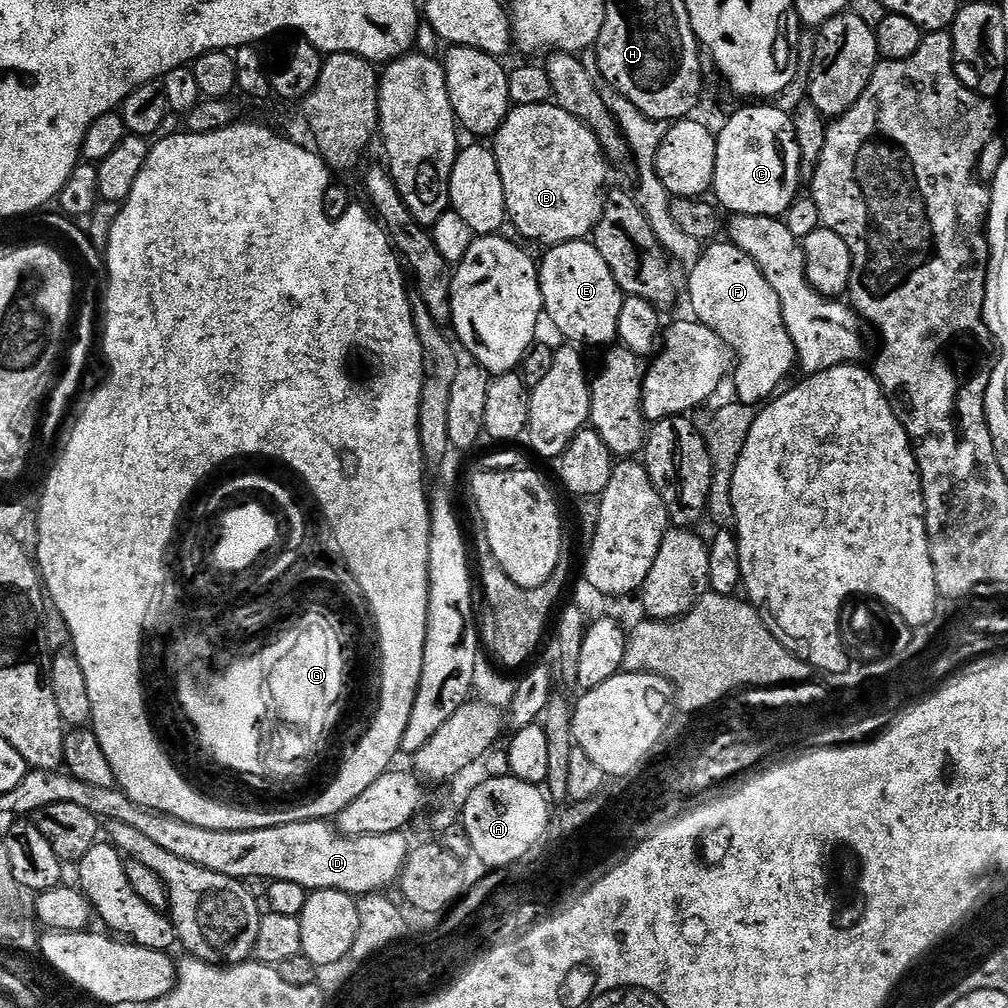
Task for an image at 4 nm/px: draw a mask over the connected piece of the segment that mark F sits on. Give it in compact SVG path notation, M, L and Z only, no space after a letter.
M712 242L701 251L699 262L688 275L688 296L692 299L695 319L721 336L734 353L734 376L739 403L760 406L777 395L780 383L796 364L796 347L786 330L782 306L771 280L765 276L756 261L752 260L731 242Z

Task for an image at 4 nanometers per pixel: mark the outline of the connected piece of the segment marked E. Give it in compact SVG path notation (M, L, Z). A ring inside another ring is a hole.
M587 239L571 240L565 244L553 244L545 251L548 253L544 261L541 259L538 264L544 312L568 339L565 341L608 346L617 339L618 318L626 312L624 296L620 293L617 273L612 265L602 258L595 243L588 243L592 242Z

